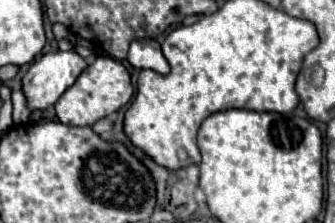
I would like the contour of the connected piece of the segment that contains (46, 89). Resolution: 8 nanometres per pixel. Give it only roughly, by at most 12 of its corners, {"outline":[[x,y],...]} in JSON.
{"outline":[[74,51],[46,53],[22,77],[28,109],[48,109],[84,71]]}

